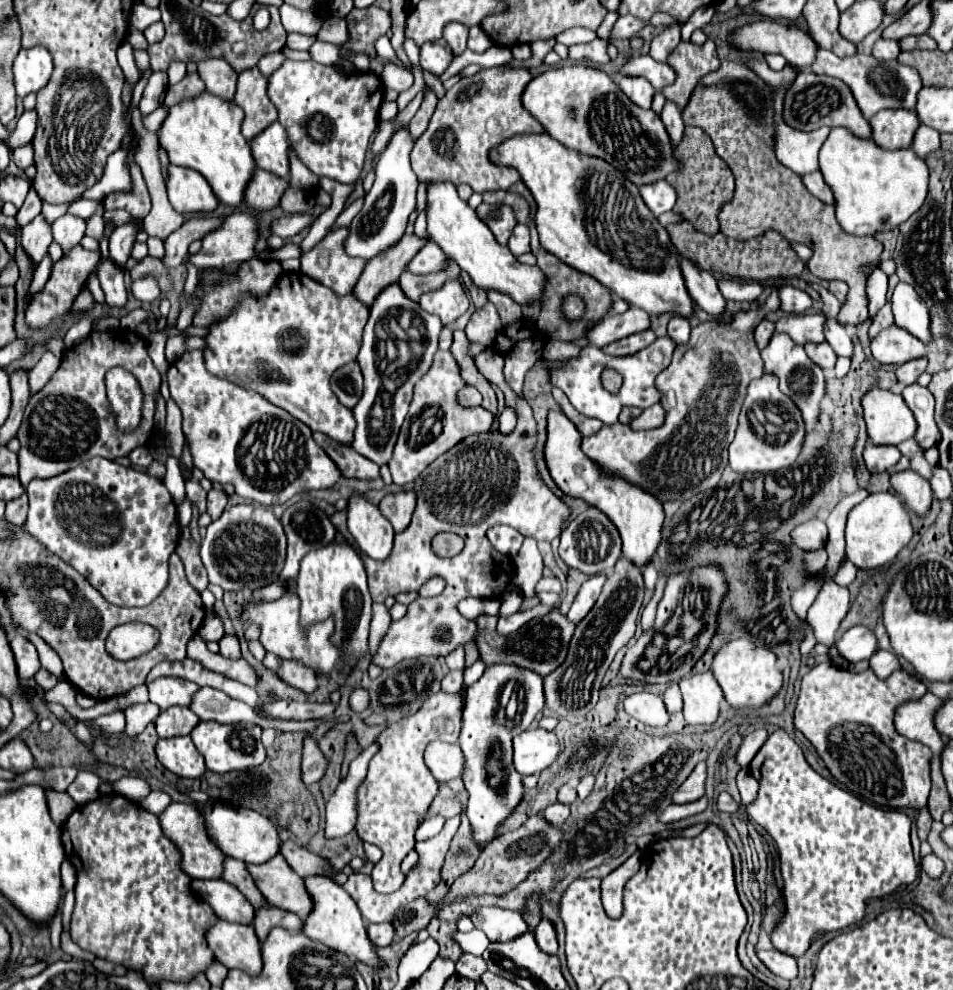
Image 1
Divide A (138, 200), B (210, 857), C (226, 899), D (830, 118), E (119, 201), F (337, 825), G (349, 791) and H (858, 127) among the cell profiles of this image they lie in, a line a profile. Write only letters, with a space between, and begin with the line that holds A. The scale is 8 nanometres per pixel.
A E
B
C
D H
F G

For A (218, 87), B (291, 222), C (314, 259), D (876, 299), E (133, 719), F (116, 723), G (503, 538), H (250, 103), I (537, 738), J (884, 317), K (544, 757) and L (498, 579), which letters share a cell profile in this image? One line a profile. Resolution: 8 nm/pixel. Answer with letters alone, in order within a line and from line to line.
A
B
C
D
E
F
G
H
I K
J
L

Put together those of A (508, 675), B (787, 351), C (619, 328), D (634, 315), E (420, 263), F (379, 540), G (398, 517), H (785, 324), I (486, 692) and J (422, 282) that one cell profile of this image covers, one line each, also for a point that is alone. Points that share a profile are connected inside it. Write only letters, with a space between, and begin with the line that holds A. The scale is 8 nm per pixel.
A I
B
C D
E
F
G
H
J

